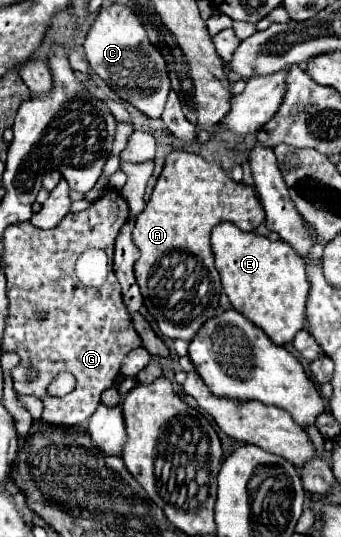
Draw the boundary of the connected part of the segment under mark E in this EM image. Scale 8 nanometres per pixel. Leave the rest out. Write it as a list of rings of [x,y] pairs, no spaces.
[[[221,222],[211,232],[215,268],[233,308],[257,324],[277,346],[293,342],[305,324],[305,302],[309,282],[305,262],[283,240],[271,242],[255,232],[243,232],[231,222]]]

